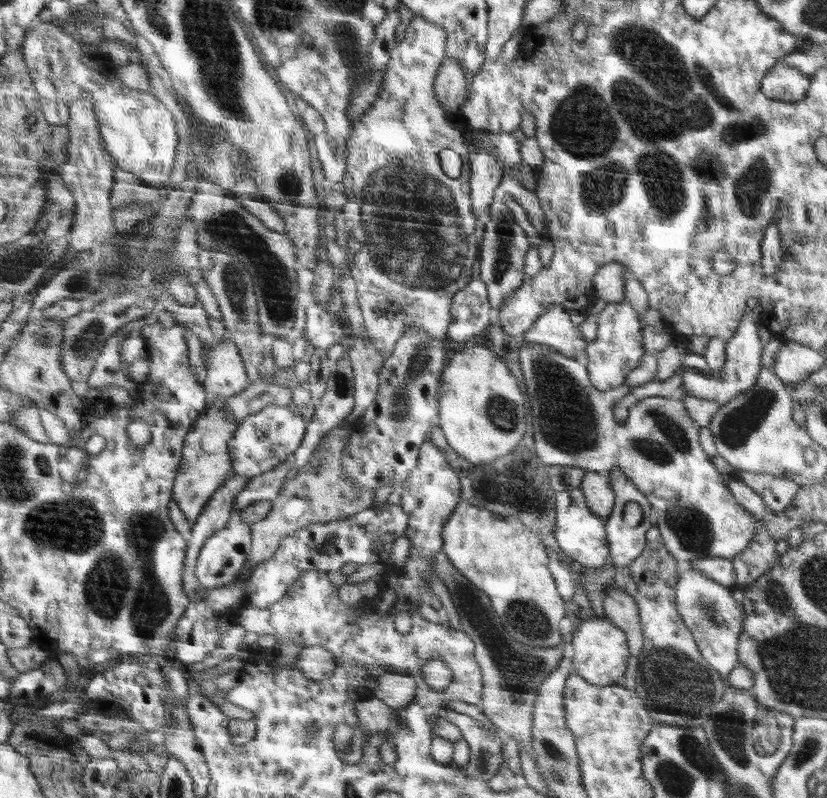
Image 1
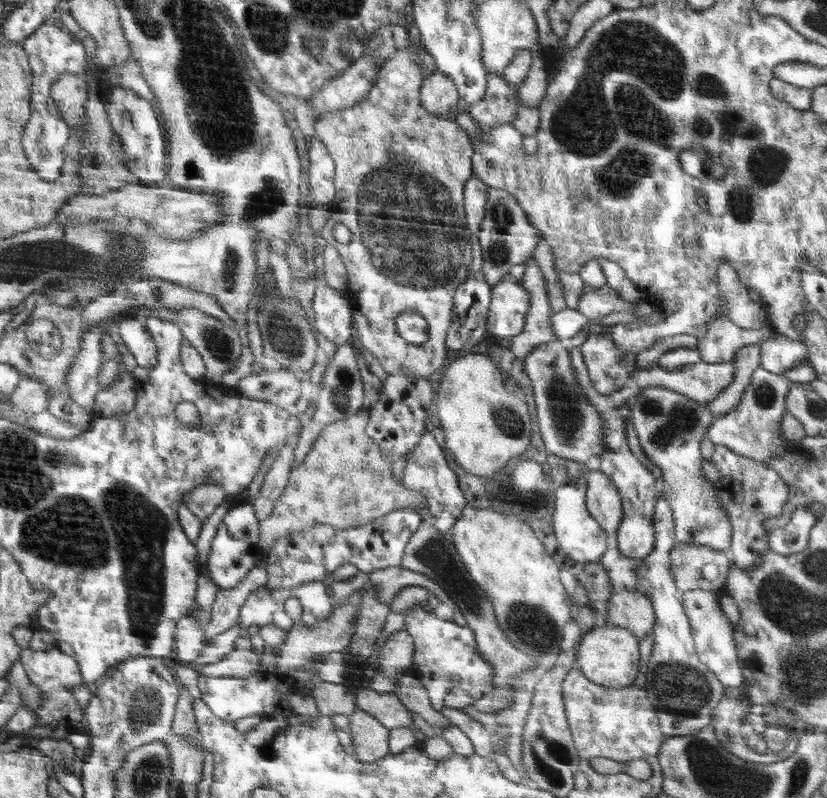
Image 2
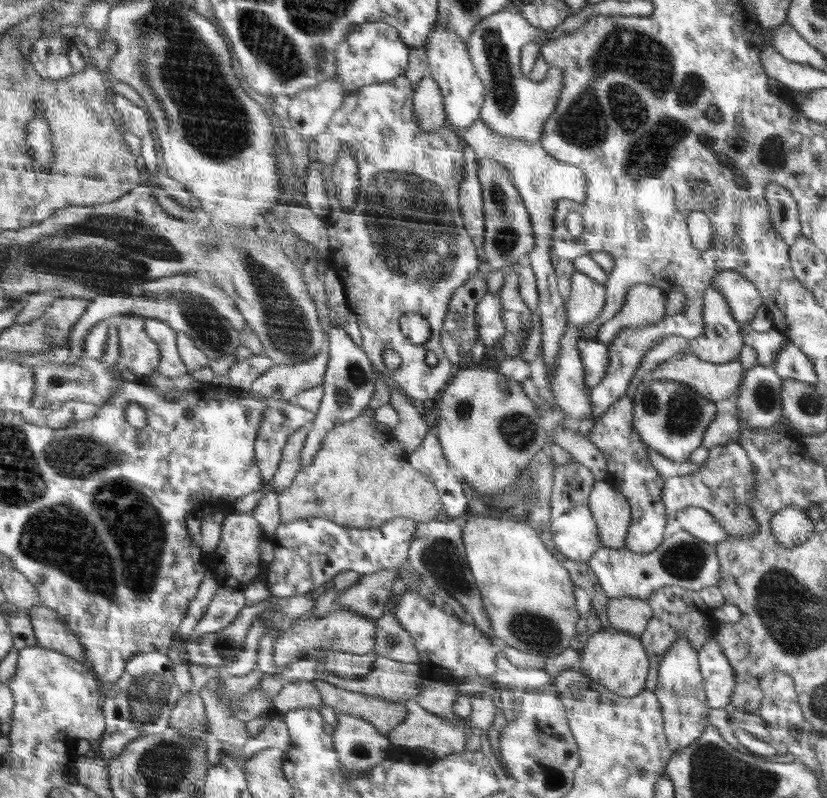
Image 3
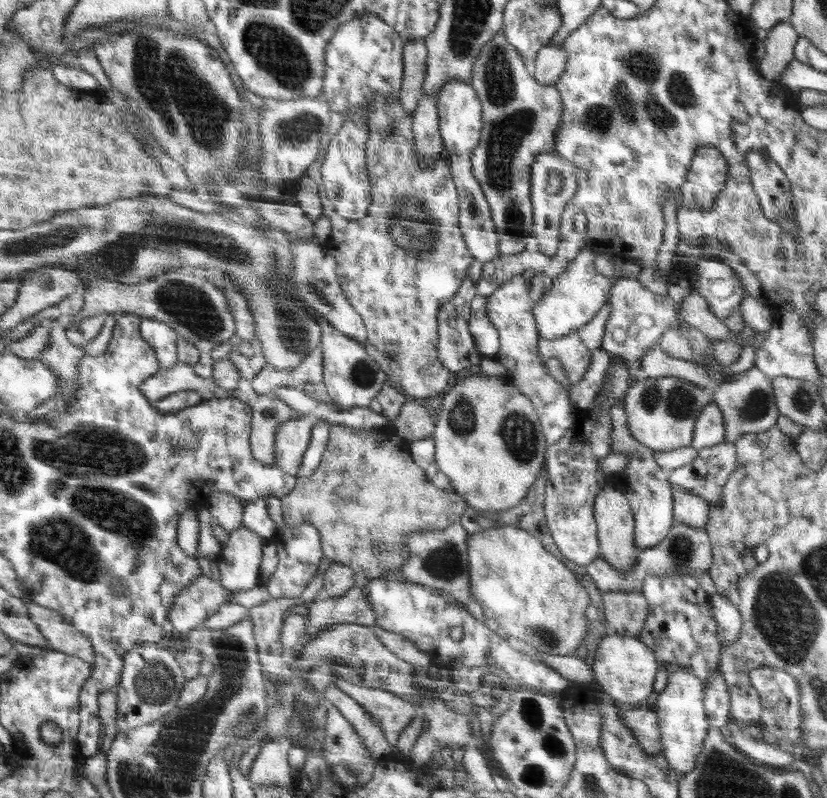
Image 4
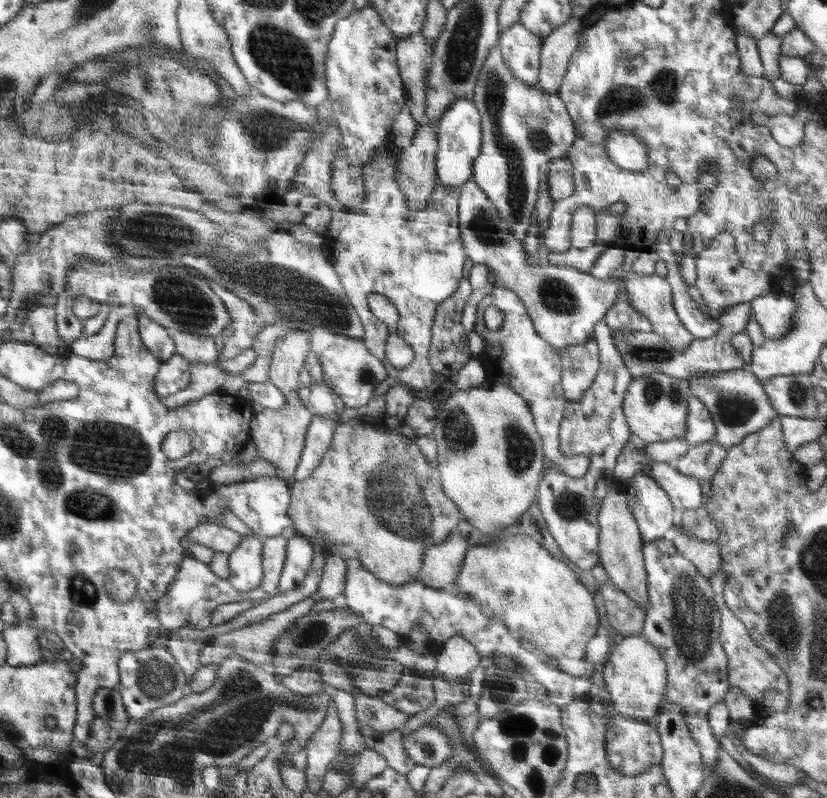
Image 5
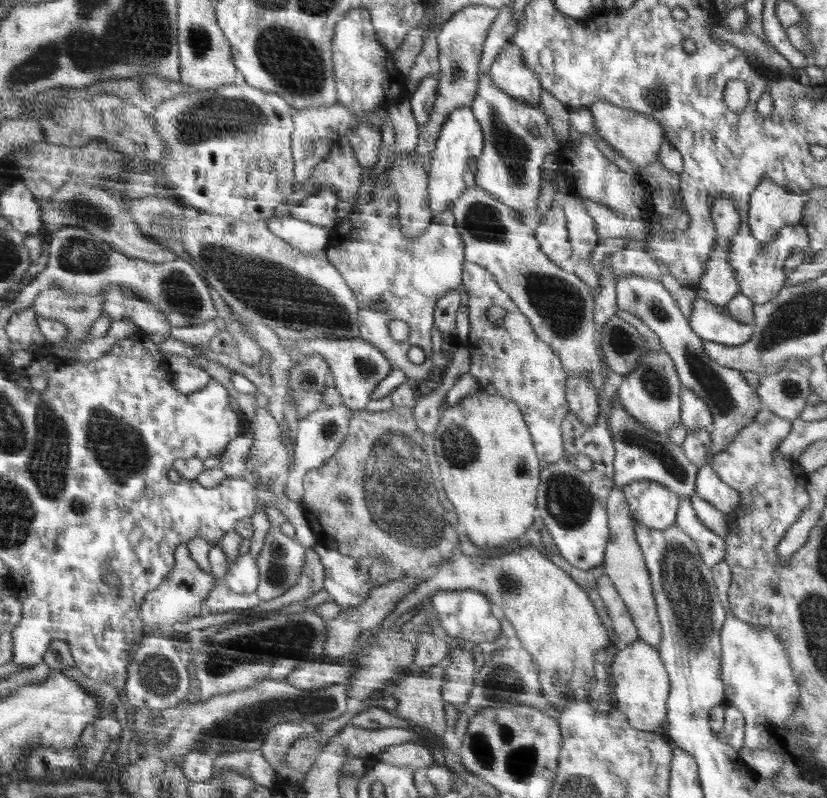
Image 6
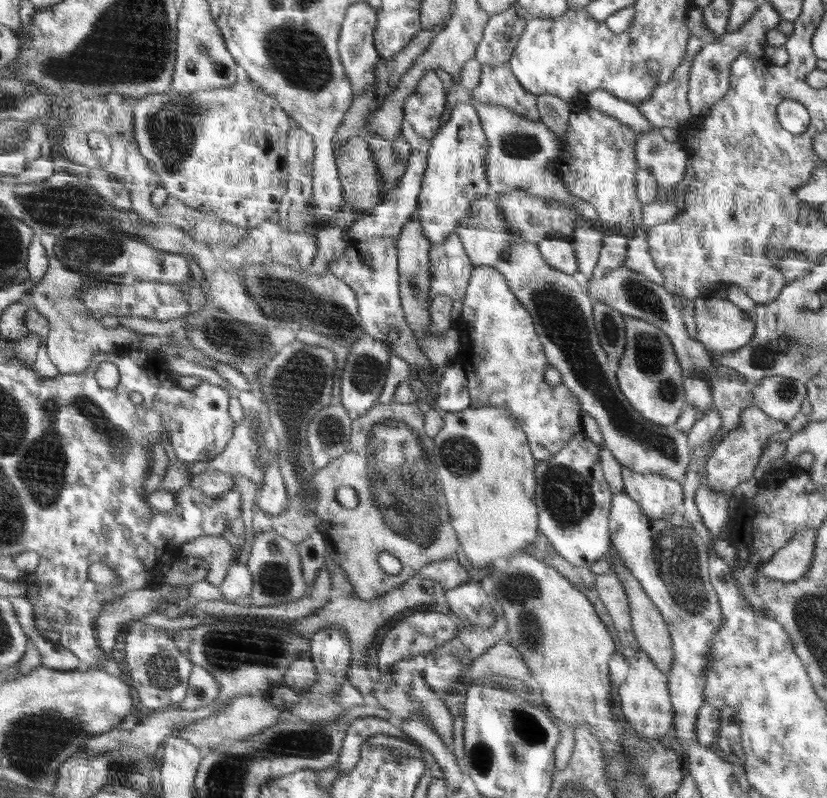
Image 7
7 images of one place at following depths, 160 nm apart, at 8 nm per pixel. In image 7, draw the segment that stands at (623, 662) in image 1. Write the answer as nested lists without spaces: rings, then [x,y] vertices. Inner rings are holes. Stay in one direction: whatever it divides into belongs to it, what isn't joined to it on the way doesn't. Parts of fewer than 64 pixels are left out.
[[[642,650],[627,657],[628,673],[618,688],[620,706],[625,721],[632,725],[636,733],[648,740],[661,740],[674,727],[674,712],[667,687],[667,674]]]

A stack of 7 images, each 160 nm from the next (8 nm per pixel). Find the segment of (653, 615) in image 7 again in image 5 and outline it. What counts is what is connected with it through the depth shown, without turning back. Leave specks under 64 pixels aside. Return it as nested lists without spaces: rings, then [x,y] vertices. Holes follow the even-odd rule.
[[[612,487],[605,494],[598,514],[599,526],[599,564],[608,573],[609,579],[616,588],[623,590],[632,600],[643,606],[647,611],[647,572],[644,566],[644,542],[633,514],[630,513],[627,498]]]

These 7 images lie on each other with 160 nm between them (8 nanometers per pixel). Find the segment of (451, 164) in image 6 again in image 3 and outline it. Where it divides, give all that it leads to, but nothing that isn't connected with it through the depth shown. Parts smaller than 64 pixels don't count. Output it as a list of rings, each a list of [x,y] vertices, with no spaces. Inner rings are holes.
[[[436,25],[426,39],[425,47],[429,68],[428,76],[438,83],[443,94],[447,116],[446,126],[460,135],[465,128],[472,126],[472,123],[480,118],[479,114],[485,95],[483,84],[478,78],[470,58],[469,45],[452,30],[448,30],[448,28],[442,30],[440,26]]]

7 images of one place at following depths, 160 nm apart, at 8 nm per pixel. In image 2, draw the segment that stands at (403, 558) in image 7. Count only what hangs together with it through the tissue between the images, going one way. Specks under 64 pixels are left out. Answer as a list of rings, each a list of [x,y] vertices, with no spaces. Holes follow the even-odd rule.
[[[360,410],[356,414],[348,415],[345,419],[333,422],[326,432],[322,432],[322,440],[313,444],[314,452],[310,453],[310,460],[306,464],[299,464],[289,474],[289,481],[282,494],[273,501],[274,512],[259,523],[259,548],[266,555],[283,536],[292,532],[302,532],[322,523],[345,529],[370,520],[378,519],[394,510],[412,508],[417,511],[419,504],[427,507],[426,497],[420,490],[407,488],[402,481],[392,478],[392,462],[386,462],[381,457],[381,448],[365,433],[369,424],[369,411]]]

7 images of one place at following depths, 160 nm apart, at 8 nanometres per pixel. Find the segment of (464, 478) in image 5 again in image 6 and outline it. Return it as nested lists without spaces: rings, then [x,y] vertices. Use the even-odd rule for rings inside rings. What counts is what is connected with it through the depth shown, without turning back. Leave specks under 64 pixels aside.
[[[478,390],[472,396],[463,398],[454,406],[443,407],[438,426],[432,435],[434,436],[434,448],[437,456],[437,463],[439,464],[439,473],[441,476],[442,486],[444,486],[445,495],[453,504],[453,508],[457,514],[458,527],[466,532],[470,542],[481,549],[486,546],[486,548],[490,548],[488,551],[492,551],[493,548],[496,548],[496,546],[507,544],[513,538],[523,535],[538,516],[537,488],[539,487],[542,468],[538,463],[540,458],[536,454],[534,443],[530,431],[528,430],[528,425],[525,423],[522,411],[519,409],[519,406],[514,402],[514,400],[500,395],[489,395]]]

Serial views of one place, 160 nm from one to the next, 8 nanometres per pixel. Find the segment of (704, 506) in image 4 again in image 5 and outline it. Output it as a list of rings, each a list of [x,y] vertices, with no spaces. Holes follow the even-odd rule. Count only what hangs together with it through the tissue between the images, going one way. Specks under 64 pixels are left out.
[[[498,44],[494,45],[491,48],[490,54],[485,58],[484,64],[482,65],[482,70],[478,75],[478,82],[476,83],[476,88],[473,96],[473,103],[476,105],[476,108],[479,110],[481,116],[481,151],[480,154],[474,159],[473,162],[473,175],[470,180],[467,180],[464,184],[461,184],[461,193],[458,201],[458,210],[459,210],[459,230],[461,234],[462,244],[466,252],[466,257],[474,264],[486,264],[488,268],[492,268],[494,276],[500,280],[498,286],[508,288],[510,292],[516,292],[518,298],[522,300],[526,311],[528,311],[528,316],[532,319],[533,325],[535,326],[536,332],[548,343],[554,350],[559,350],[570,345],[577,345],[585,343],[593,334],[594,327],[599,320],[605,319],[610,332],[614,336],[614,340],[620,353],[620,358],[626,366],[626,370],[630,372],[630,376],[633,377],[632,382],[630,382],[629,387],[626,389],[623,402],[623,413],[625,414],[625,419],[631,432],[631,437],[626,443],[622,454],[618,456],[614,470],[613,478],[614,481],[628,482],[629,479],[634,476],[638,471],[649,474],[667,493],[669,499],[672,502],[674,508],[681,507],[682,509],[696,509],[700,506],[703,506],[705,498],[709,497],[711,491],[711,482],[705,480],[705,482],[700,482],[696,480],[693,476],[686,476],[682,474],[677,468],[674,467],[674,464],[668,462],[656,462],[655,460],[649,460],[643,448],[647,443],[662,442],[664,440],[672,440],[673,438],[685,438],[686,442],[689,445],[696,445],[702,442],[708,442],[709,440],[715,440],[718,444],[725,446],[727,449],[733,447],[734,445],[740,444],[742,439],[753,432],[758,432],[762,430],[767,424],[770,424],[771,420],[774,420],[780,414],[772,406],[768,395],[763,387],[763,382],[758,380],[752,370],[750,369],[751,364],[751,354],[755,347],[759,347],[764,341],[769,340],[778,340],[780,337],[783,337],[786,333],[789,333],[789,330],[793,327],[793,314],[796,310],[796,303],[794,303],[794,296],[792,294],[796,292],[796,289],[799,285],[808,283],[808,277],[810,276],[810,257],[808,253],[804,251],[798,252],[794,263],[792,264],[792,271],[789,273],[789,276],[784,277],[782,280],[777,281],[776,291],[770,294],[764,294],[758,298],[754,298],[750,302],[751,307],[751,316],[752,318],[748,321],[748,324],[745,326],[745,330],[734,334],[732,336],[731,345],[726,346],[726,344],[720,344],[720,331],[719,331],[719,322],[716,317],[700,312],[696,302],[686,294],[686,283],[682,282],[680,276],[676,276],[676,286],[669,286],[666,278],[662,278],[655,273],[655,265],[659,260],[659,257],[654,252],[652,247],[641,248],[641,254],[638,256],[638,259],[632,265],[633,274],[628,278],[624,279],[611,279],[612,274],[616,270],[620,270],[625,259],[624,247],[621,245],[621,242],[618,240],[622,232],[622,222],[620,214],[613,213],[610,210],[601,210],[598,214],[595,215],[595,224],[596,224],[596,244],[590,247],[587,251],[567,251],[567,252],[550,252],[548,254],[546,264],[540,264],[540,262],[530,262],[529,258],[525,252],[523,245],[523,240],[527,236],[528,228],[532,224],[532,214],[535,210],[535,202],[537,199],[536,193],[538,192],[538,186],[540,186],[540,167],[547,166],[548,171],[548,192],[550,193],[550,198],[552,202],[557,202],[562,200],[567,196],[570,196],[574,190],[573,183],[573,164],[566,158],[567,150],[572,146],[574,141],[574,126],[573,120],[565,107],[564,101],[555,93],[547,93],[546,91],[540,90],[538,86],[530,86],[529,84],[524,84],[520,82],[513,74],[510,72],[506,61],[501,53],[501,48]]]

